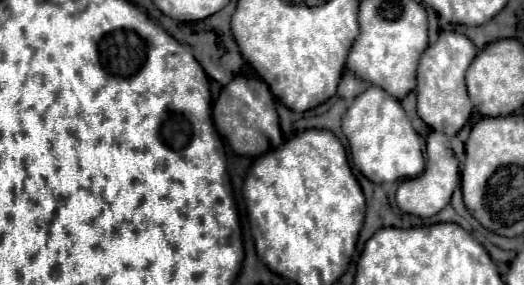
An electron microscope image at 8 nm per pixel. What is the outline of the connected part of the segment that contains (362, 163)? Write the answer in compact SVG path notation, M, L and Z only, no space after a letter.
M372 85L354 99L342 119L342 131L350 143L354 165L372 183L380 185L398 179L412 179L424 171L420 135L412 129L400 101L386 95L380 87Z

